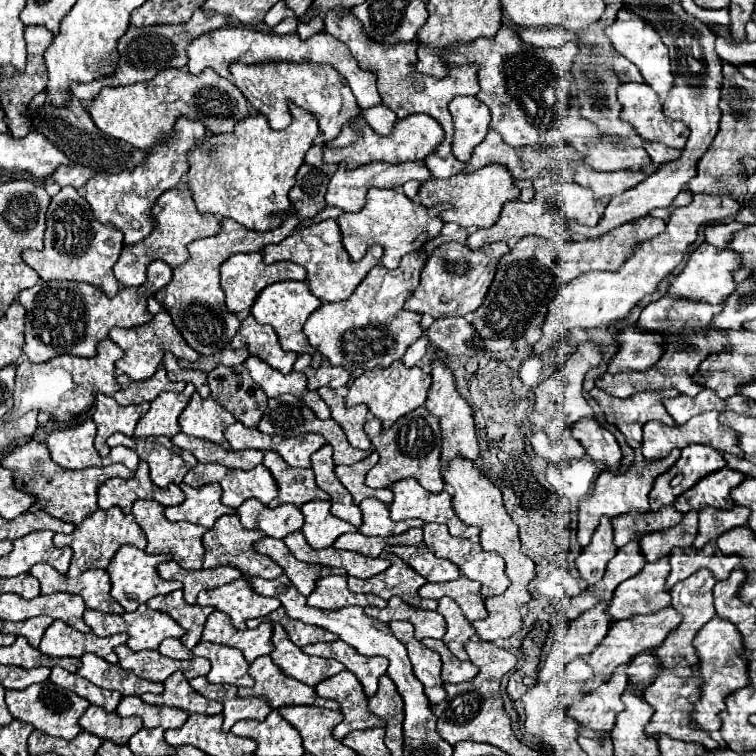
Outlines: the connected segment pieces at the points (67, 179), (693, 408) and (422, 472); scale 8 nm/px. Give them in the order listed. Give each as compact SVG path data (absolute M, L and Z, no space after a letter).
M63 165L63 169L57 169L57 171L55 171L53 181L59 183L61 187L71 185L71 187L75 187L75 189L81 189L81 187L83 187L91 177L95 177L95 175L97 175L97 171L91 169L91 167L83 167L83 165L65 167L65 165Z
M679 395L675 399L667 399L663 401L665 409L669 411L669 415L679 423L685 423L689 421L691 417L699 415L701 413L701 395L697 397L687 397L687 395Z
M425 407L403 415L391 429L383 429L379 419L371 419L365 423L365 433L379 453L379 463L367 473L365 479L369 487L391 487L399 479L415 477L427 491L443 491L445 481L441 475L441 427L439 419L433 417Z

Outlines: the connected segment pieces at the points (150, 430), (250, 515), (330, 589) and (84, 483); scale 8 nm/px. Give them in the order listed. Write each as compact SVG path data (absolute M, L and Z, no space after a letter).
M187 383L187 387L181 393L161 393L155 401L151 401L149 411L139 419L135 437L147 439L147 437L173 437L181 433L181 427L177 423L177 417L187 407L187 401L195 393L195 387Z
M257 499L245 501L239 509L239 519L245 529L259 529L267 537L285 539L293 531L301 531L303 515L301 509L295 505L281 505L281 507L267 507Z
M329 575L317 581L315 591L307 597L307 605L323 609L323 611L339 611L347 605L375 605L375 607L385 607L387 601L381 597L371 597L371 595L357 595L347 589L347 579L339 575Z
M29 441L29 443L17 447L13 453L9 453L1 461L1 465L15 471L15 485L19 489L33 493L37 497L37 501L31 509L47 511L51 517L69 521L73 525L79 525L83 519L87 519L97 509L97 489L107 479L111 479L111 477L131 479L133 477L133 471L121 463L115 463L109 467L91 467L91 469L83 469L83 471L67 471L51 461L45 443L35 443L35 441Z

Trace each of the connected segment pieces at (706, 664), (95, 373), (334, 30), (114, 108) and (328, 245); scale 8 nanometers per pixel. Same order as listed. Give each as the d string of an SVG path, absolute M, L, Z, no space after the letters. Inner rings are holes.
M713 617L695 637L695 649L699 655L699 669L705 679L703 693L699 699L699 705L695 705L695 725L701 729L707 729L709 733L717 731L721 727L719 713L725 709L725 697L747 687L749 685L749 673L747 673L747 659L743 657L743 637L737 631L737 627L723 617Z
M105 339L97 345L97 355L89 359L81 357L55 357L43 365L31 365L23 361L17 365L15 377L15 391L13 391L13 409L3 415L3 421L13 421L25 415L27 411L47 411L53 421L67 423L77 419L79 415L87 413L95 403L99 393L113 395L119 389L115 379L115 363L123 357L123 351L115 347L111 339Z
M347 13L347 17L325 17L325 31L349 47L351 55L355 57L361 69L377 74L377 89L379 89L381 101L385 107L395 111L399 119L405 119L407 115L413 115L413 113L425 113L439 121L439 125L445 131L445 139L431 155L425 158L425 164L431 171L431 175L437 179L447 179L451 175L461 173L465 165L459 163L451 153L455 129L453 129L453 119L449 115L447 103L457 95L475 95L479 91L479 85L475 81L475 65L469 65L469 67L451 65L451 73L445 79L433 79L433 77L415 73L415 41L407 45L375 45L375 41L365 37L359 21L355 21L351 13Z
M169 67L159 71L151 81L133 83L131 87L103 87L99 97L91 101L89 115L109 137L149 149L163 141L167 143L175 135L175 121L179 117L201 121L211 133L231 133L237 121L249 117L249 103L233 83L211 69L191 75L185 69Z
M325 219L317 225L303 227L297 233L289 235L277 245L269 245L263 249L263 261L265 263L277 263L277 261L293 261L299 263L307 269L307 283L311 287L311 293L319 297L323 303L335 303L347 299L355 287L363 281L363 277L369 273L371 267L379 265L383 257L383 247L373 245L367 249L367 255L361 261L351 261L347 251L341 245L341 235L339 235L339 225L335 219Z

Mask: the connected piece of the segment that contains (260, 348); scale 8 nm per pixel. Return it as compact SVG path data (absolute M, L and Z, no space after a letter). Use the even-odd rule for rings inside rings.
M249 315L245 321L241 321L237 335L247 345L251 357L259 357L261 361L265 361L267 365L281 373L291 373L297 353L283 351L275 331L269 325L259 325L253 319L253 315Z

